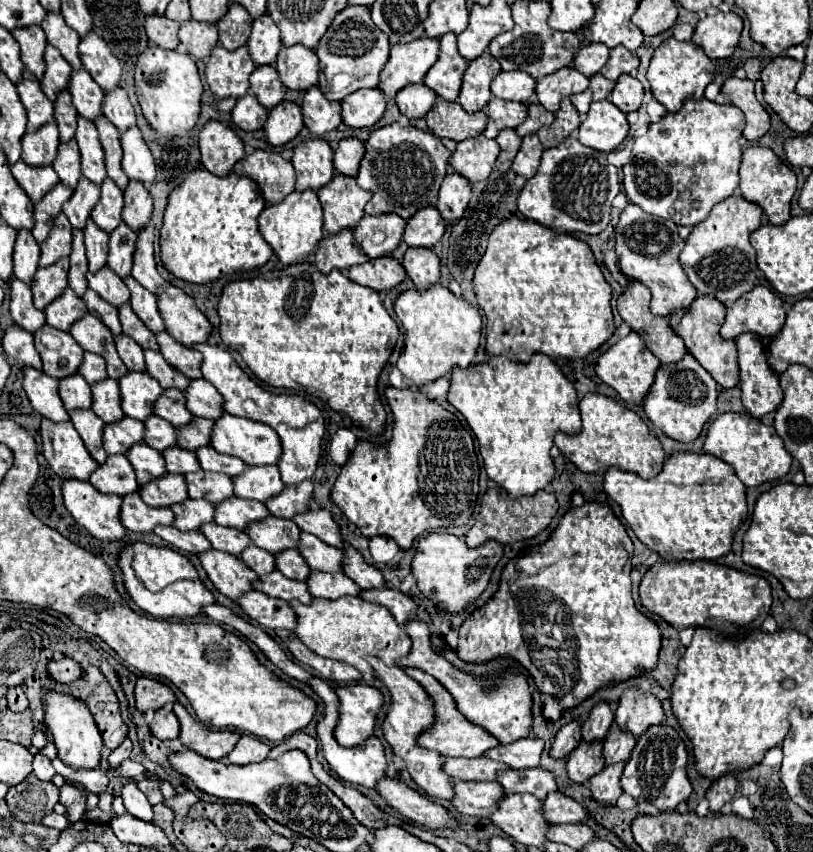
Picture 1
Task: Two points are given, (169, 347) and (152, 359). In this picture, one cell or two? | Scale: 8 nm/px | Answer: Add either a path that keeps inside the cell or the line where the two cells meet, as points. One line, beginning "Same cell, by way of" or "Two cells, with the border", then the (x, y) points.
Two cells, with the border (159, 352), (172, 367), (178, 369), (181, 374), (186, 375), (189, 380)

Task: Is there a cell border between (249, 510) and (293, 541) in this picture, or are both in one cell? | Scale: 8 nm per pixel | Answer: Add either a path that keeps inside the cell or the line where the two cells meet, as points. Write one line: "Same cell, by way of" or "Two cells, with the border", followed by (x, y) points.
Two cells, with the border (245, 531), (248, 525), (263, 521), (264, 519), (266, 519), (266, 517), (269, 517), (269, 514)

